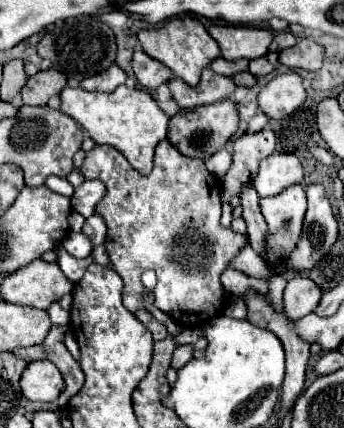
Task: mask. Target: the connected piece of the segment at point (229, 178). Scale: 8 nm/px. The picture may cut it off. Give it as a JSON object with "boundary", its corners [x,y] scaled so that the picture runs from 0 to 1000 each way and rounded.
{"boundary":[[[765,299],[741,313],[712,313],[677,332],[677,383],[648,416],[642,472],[660,477],[701,439],[724,435],[753,397],[753,379],[799,355],[799,313]]]}

